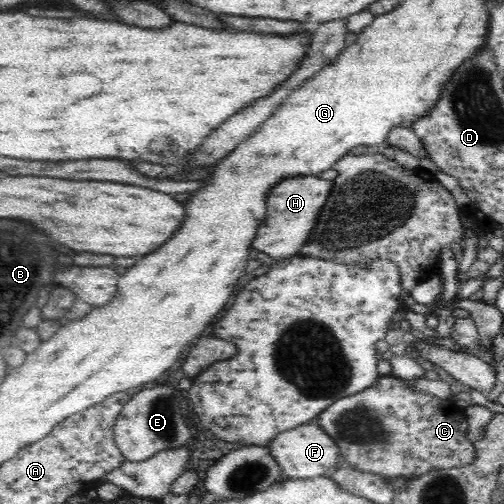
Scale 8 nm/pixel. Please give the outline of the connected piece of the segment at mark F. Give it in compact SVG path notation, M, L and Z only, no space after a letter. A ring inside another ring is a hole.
M315 421L278 433L268 444L267 449L276 459L282 475L287 479L308 479L323 476L340 462L339 446L334 439Z

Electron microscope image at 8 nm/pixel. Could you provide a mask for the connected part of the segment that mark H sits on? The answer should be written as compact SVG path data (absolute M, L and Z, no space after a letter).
M316 176L290 177L276 184L272 192L268 192L266 206L268 214L260 222L260 230L252 242L252 248L264 252L272 258L288 258L298 252L300 246L306 244L308 236L313 233L320 210L328 200L332 190L332 181Z

